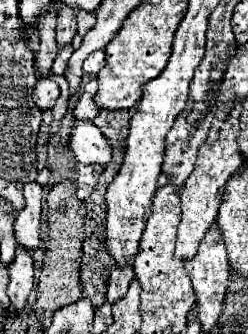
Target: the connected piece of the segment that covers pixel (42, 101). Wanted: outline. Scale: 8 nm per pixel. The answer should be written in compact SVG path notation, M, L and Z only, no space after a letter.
M38 79L32 95L34 95L34 97L32 97L34 103L44 111L44 109L54 107L54 101L56 101L58 95L60 95L60 87L58 87L54 81L50 81L50 79Z

